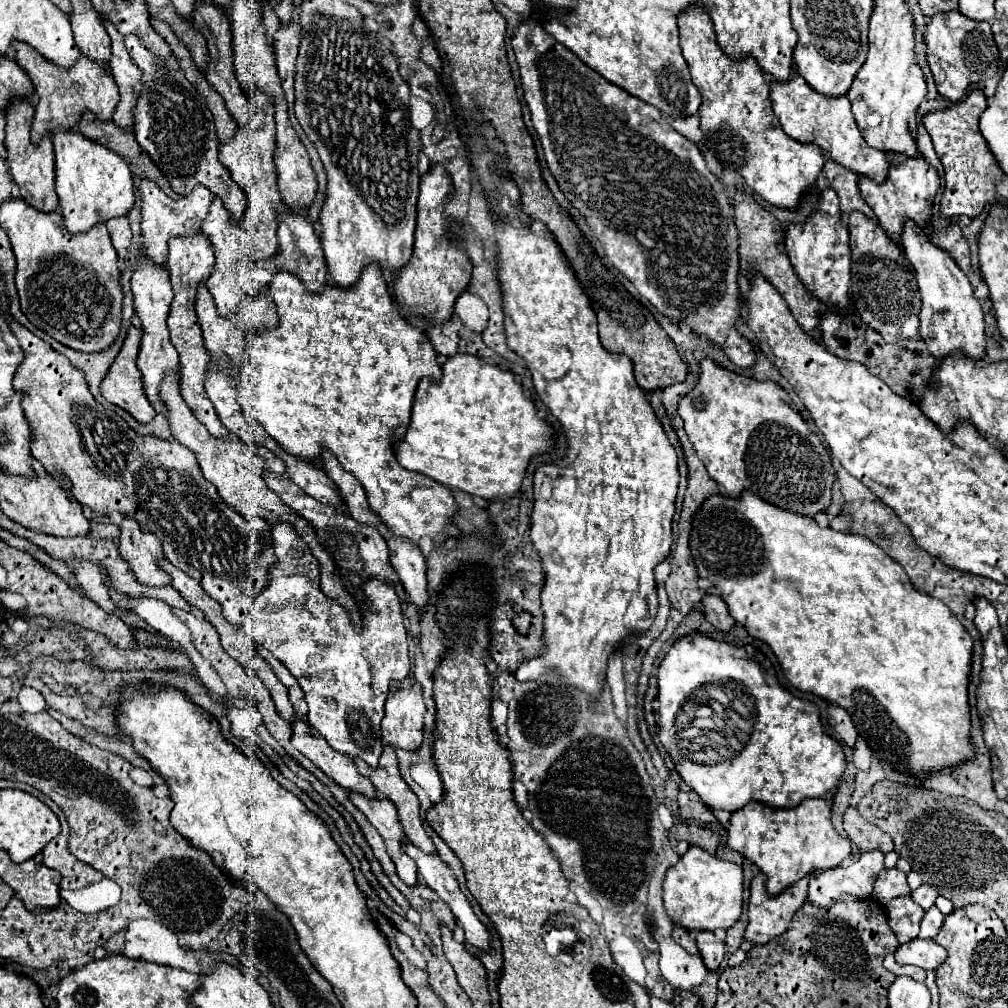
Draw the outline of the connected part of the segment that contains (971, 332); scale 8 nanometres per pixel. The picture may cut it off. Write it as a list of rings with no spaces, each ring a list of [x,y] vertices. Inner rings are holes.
[[[912,220],[906,222],[902,232],[902,248],[916,270],[916,280],[922,296],[920,310],[920,336],[926,342],[928,352],[940,362],[956,352],[966,354],[974,360],[986,358],[986,336],[984,336],[984,314],[980,302],[972,294],[972,286],[966,274],[956,266],[948,252],[936,248],[924,230]]]

